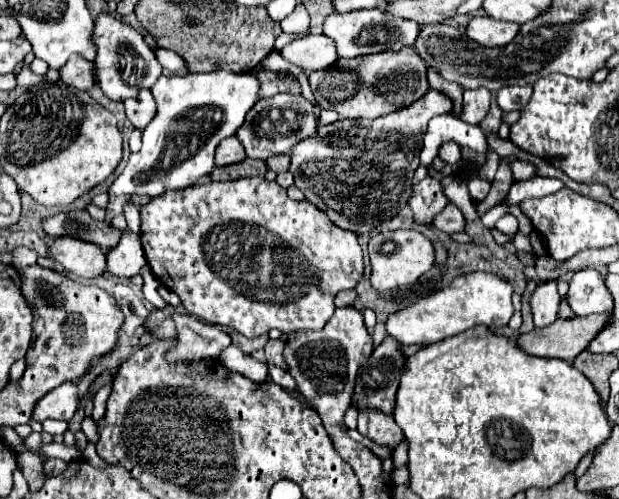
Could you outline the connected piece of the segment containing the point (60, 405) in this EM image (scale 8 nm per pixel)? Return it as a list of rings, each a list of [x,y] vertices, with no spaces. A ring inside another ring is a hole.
[[[67,381],[65,385],[59,385],[57,389],[49,391],[33,411],[33,419],[43,421],[43,419],[61,419],[61,421],[71,421],[79,407],[79,389],[75,383]]]

